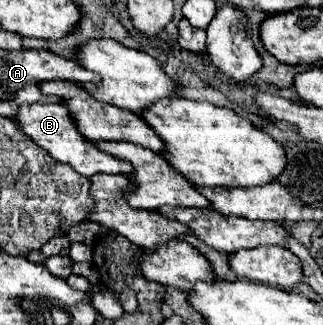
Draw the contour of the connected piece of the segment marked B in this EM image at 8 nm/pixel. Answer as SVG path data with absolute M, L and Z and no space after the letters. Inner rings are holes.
M22 104L16 114L16 120L22 126L22 130L54 160L70 164L82 176L94 176L98 172L106 172L106 174L130 172L130 164L126 164L126 160L114 160L112 156L106 156L106 152L98 150L94 142L86 140L78 132L78 126L74 126L74 118L70 116L70 110L64 104Z

